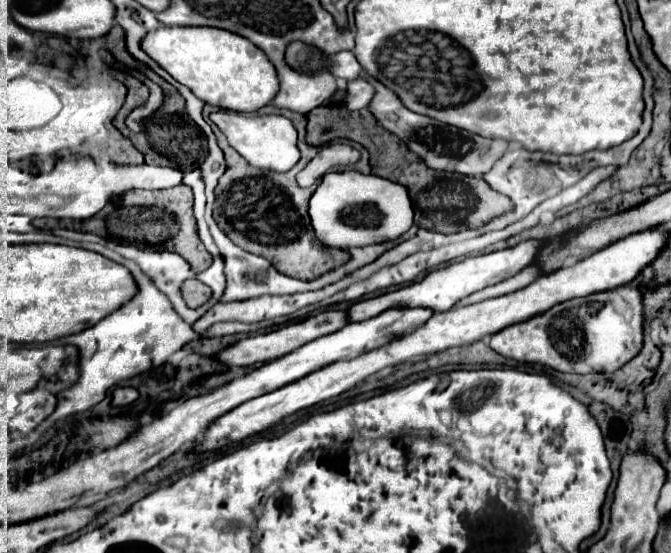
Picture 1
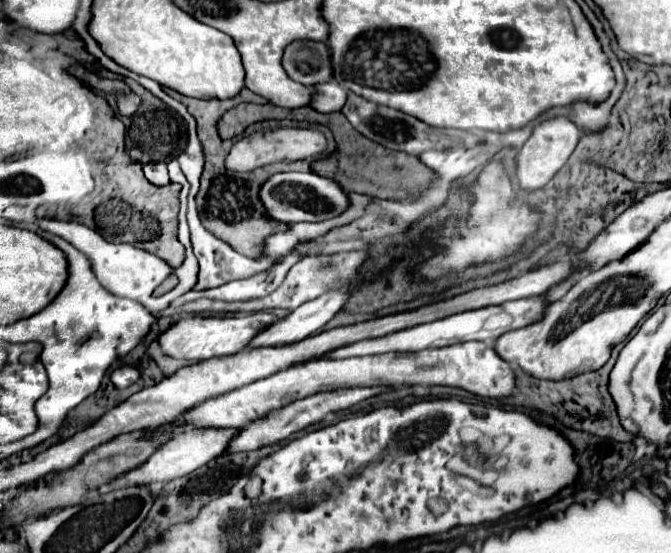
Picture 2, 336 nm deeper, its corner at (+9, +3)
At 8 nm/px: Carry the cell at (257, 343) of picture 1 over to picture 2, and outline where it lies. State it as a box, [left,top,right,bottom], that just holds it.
[158,311,276,361]

